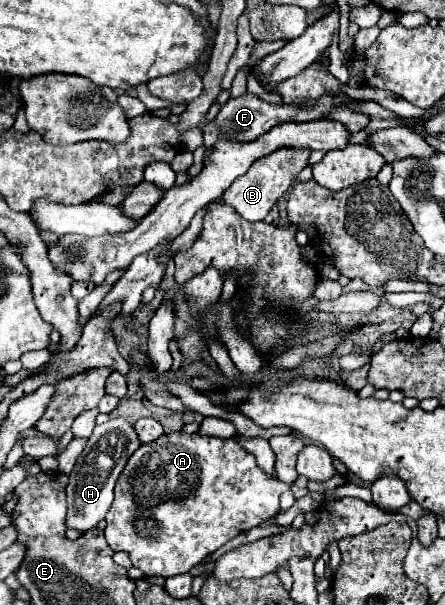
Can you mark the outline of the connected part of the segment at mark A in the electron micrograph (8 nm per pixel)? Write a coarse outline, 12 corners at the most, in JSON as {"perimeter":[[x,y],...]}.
{"perimeter":[[167,433],[129,457],[113,551],[189,573],[289,489],[235,439]]}

